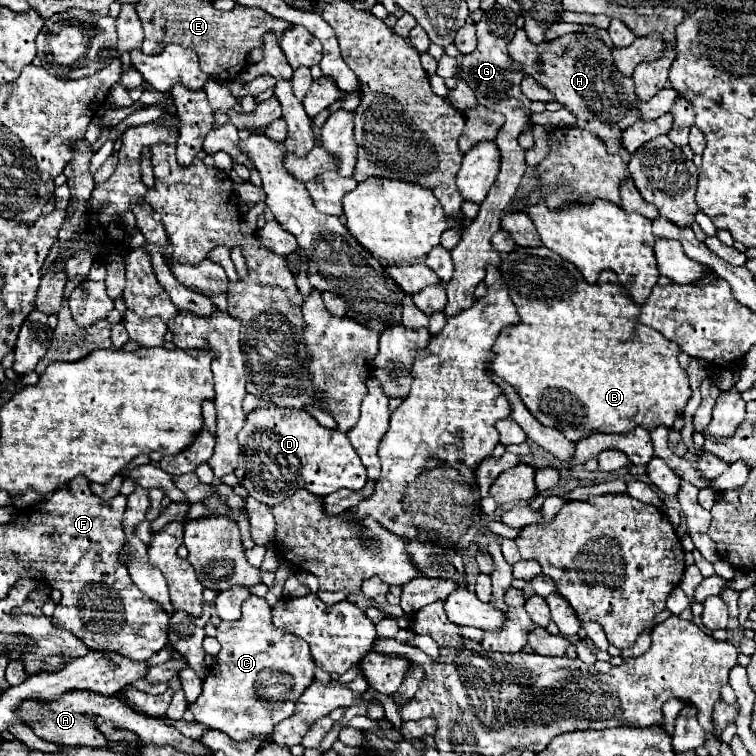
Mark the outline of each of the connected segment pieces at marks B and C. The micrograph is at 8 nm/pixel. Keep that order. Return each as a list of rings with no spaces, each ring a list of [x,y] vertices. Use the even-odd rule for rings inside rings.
[[[516,246],[512,252],[502,254],[498,270],[518,308],[520,324],[506,326],[496,338],[492,346],[492,370],[514,386],[538,422],[558,428],[572,442],[592,432],[620,434],[636,426],[652,430],[660,424],[674,424],[692,396],[688,376],[676,358],[680,348],[654,328],[640,324],[640,306],[628,298],[612,270],[600,274],[600,284],[588,284],[572,262],[546,246]]]
[[[258,596],[248,600],[238,622],[220,622],[216,638],[222,650],[202,682],[202,694],[188,704],[188,710],[196,722],[228,734],[236,742],[252,738],[270,742],[274,726],[292,716],[296,700],[314,680],[316,664],[308,644],[276,630],[272,624],[272,608]]]

